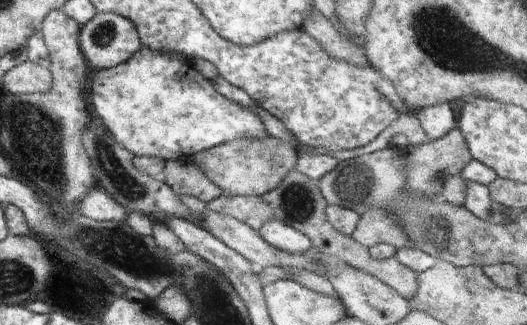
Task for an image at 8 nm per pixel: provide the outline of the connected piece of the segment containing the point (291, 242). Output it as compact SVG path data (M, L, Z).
M268 219L258 231L260 238L268 245L288 253L288 255L300 255L311 247L310 239L306 235L296 231L290 225L284 225L280 219Z

